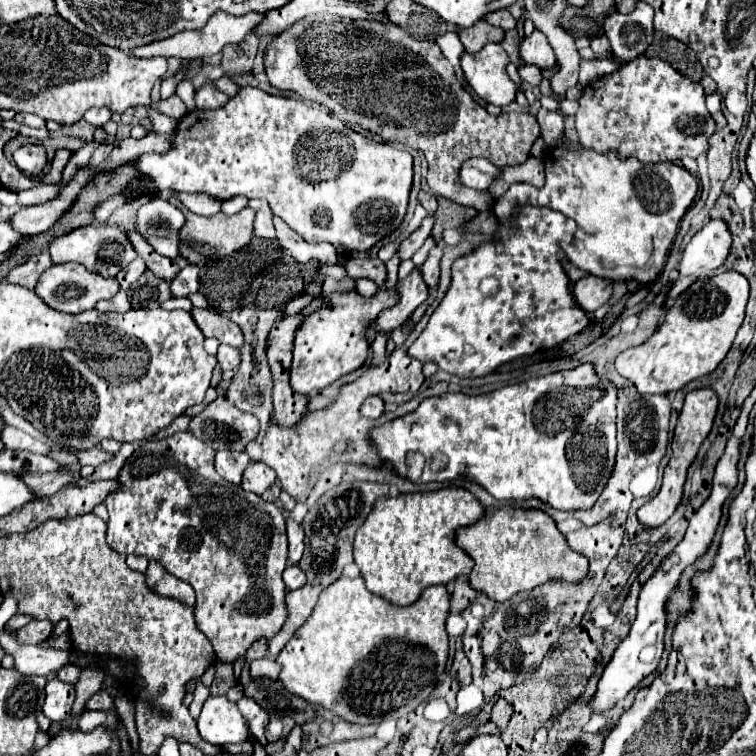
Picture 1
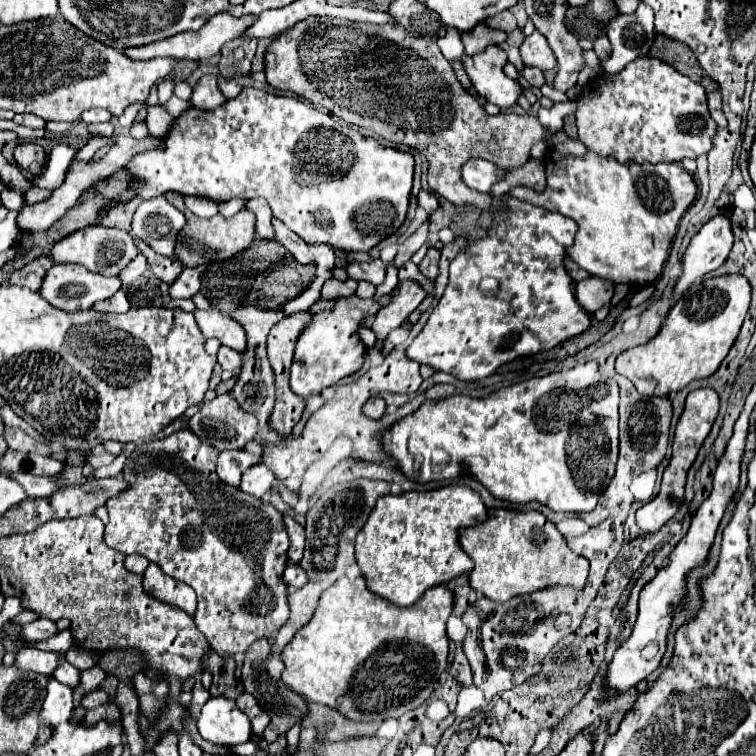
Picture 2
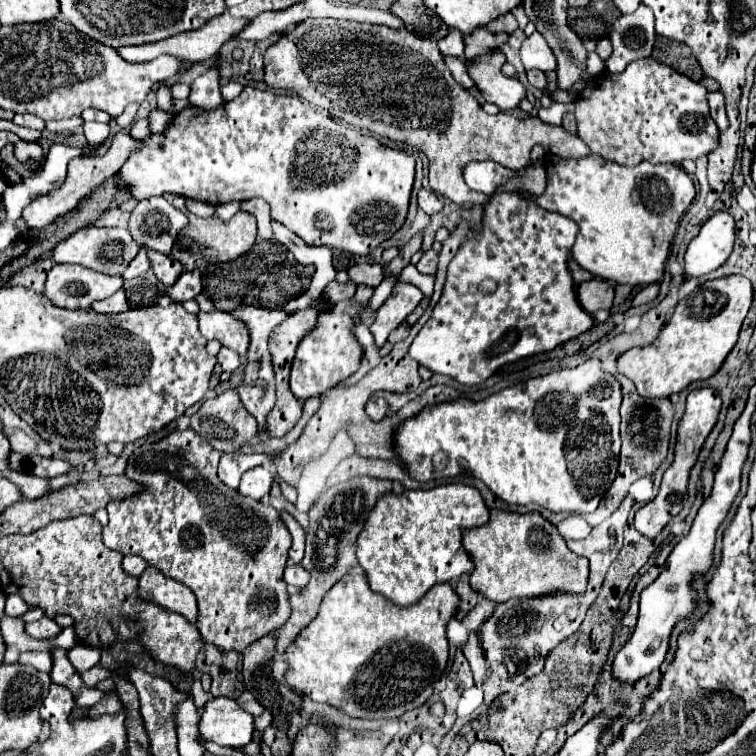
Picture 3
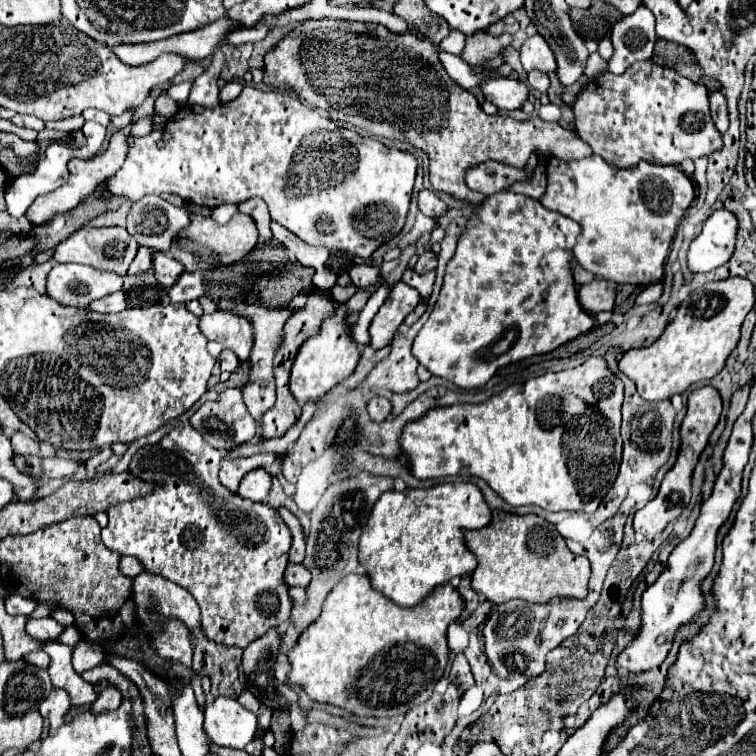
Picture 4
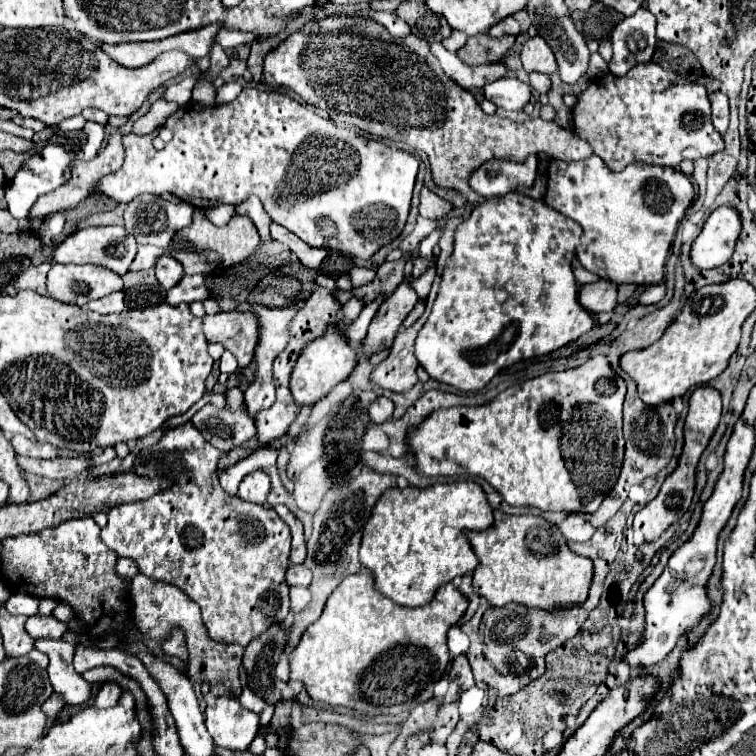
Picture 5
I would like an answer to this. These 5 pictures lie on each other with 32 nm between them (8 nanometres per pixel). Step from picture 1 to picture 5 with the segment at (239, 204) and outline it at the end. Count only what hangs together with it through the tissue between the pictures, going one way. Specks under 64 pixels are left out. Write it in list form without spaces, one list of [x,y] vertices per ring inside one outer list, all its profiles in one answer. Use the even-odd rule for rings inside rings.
[[[218,206],[218,208],[214,208],[214,210],[208,210],[206,216],[208,216],[208,220],[210,220],[212,224],[224,226],[224,224],[228,224],[228,220],[234,216],[234,206]]]

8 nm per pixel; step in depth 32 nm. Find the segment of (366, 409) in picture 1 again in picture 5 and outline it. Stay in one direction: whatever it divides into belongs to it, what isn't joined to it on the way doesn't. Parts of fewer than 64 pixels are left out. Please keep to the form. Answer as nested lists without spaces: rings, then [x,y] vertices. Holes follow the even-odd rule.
[[[378,396],[372,404],[370,404],[370,420],[376,424],[386,422],[394,412],[394,402],[386,396]]]

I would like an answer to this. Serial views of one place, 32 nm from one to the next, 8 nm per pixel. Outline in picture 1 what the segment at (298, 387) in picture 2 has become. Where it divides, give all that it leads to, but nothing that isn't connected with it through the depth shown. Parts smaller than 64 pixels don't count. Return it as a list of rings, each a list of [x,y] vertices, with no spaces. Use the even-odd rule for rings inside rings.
[[[392,288],[388,292],[378,292],[372,298],[364,298],[356,290],[336,292],[336,294],[326,296],[324,300],[328,306],[320,308],[314,314],[308,314],[294,338],[294,360],[290,368],[290,386],[294,388],[294,392],[304,394],[304,396],[320,392],[322,388],[330,386],[344,374],[350,374],[364,364],[370,352],[364,332],[376,320],[378,312],[394,304],[396,290]]]

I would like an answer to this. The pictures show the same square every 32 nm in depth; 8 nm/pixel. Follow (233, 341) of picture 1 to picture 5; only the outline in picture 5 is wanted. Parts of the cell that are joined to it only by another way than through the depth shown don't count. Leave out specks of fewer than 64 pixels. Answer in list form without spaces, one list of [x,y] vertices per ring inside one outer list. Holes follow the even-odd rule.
[[[220,312],[204,318],[204,336],[208,342],[220,342],[238,360],[240,374],[252,360],[258,346],[258,316],[254,312]]]

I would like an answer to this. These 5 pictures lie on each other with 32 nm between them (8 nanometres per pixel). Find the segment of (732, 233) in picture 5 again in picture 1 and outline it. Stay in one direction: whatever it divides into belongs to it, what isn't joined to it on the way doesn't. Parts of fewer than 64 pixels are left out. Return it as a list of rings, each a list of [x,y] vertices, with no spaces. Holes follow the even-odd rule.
[[[710,220],[688,242],[680,260],[680,276],[676,278],[676,282],[668,292],[668,300],[678,298],[698,278],[722,266],[724,260],[728,258],[730,246],[732,246],[732,236],[728,224],[724,220]]]

